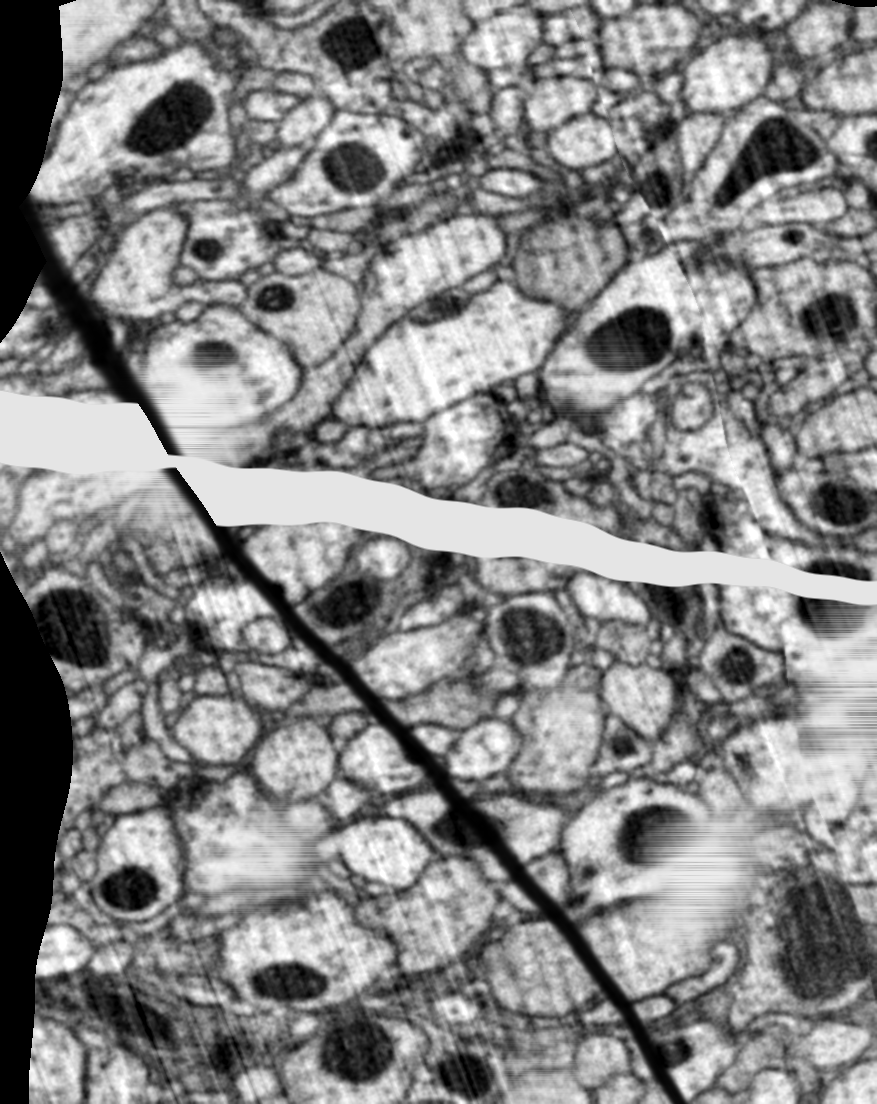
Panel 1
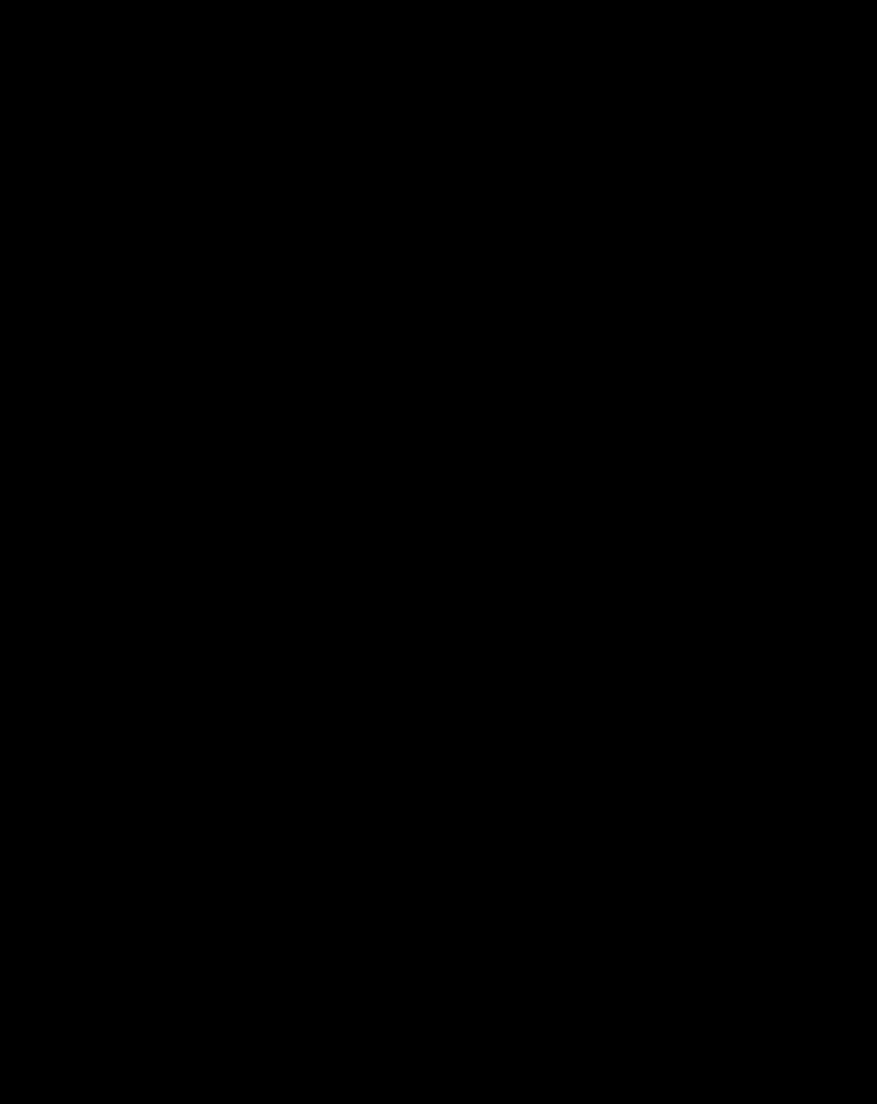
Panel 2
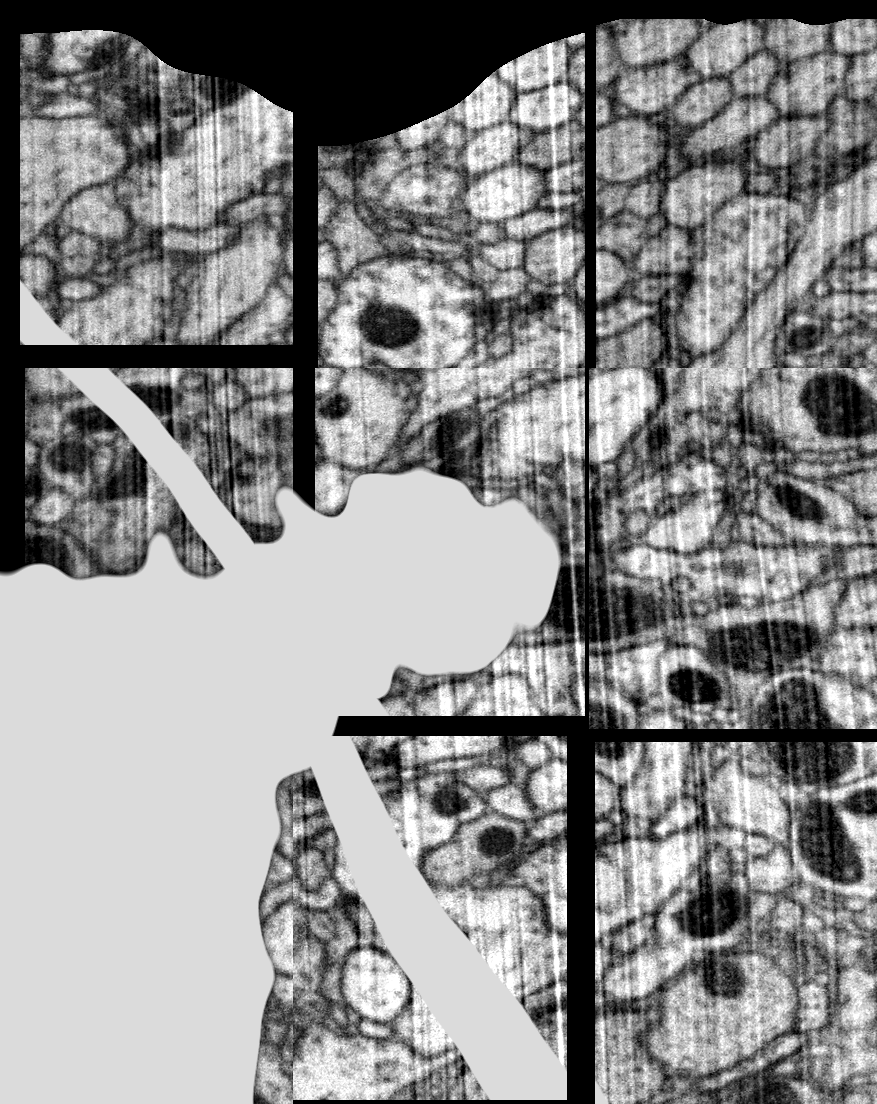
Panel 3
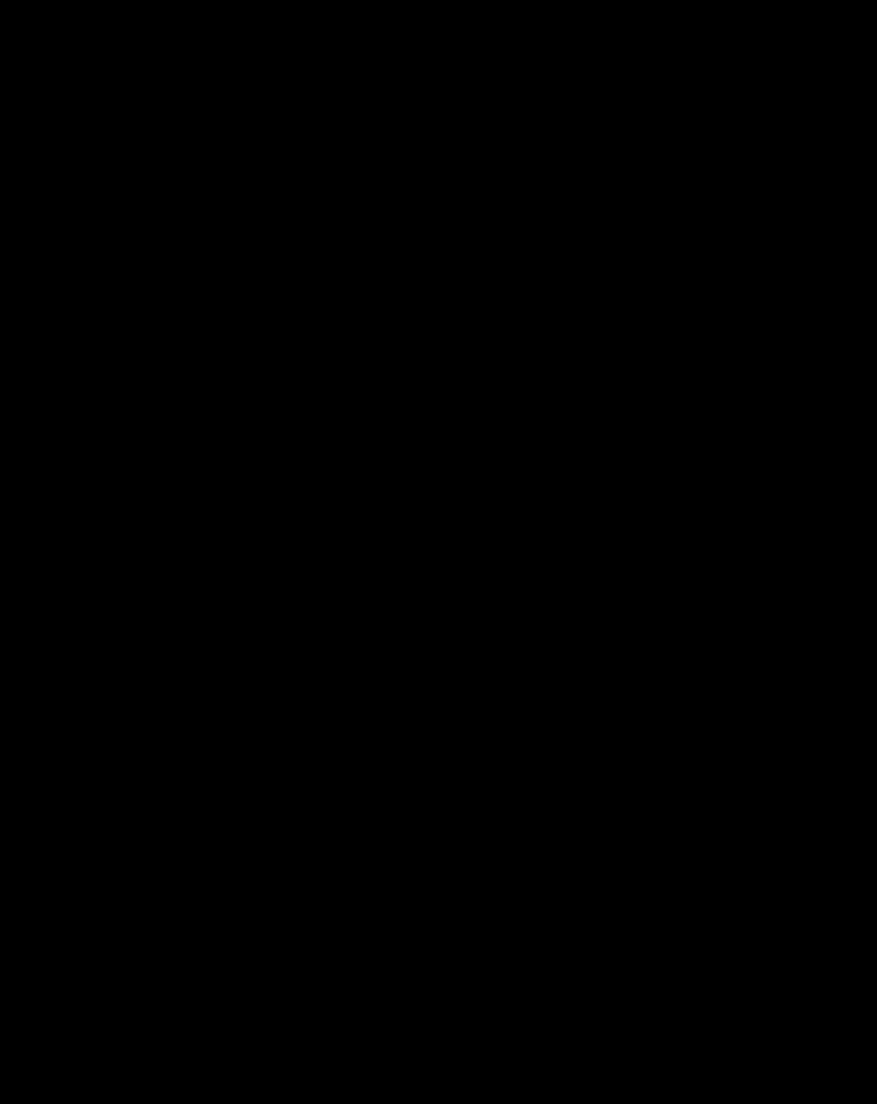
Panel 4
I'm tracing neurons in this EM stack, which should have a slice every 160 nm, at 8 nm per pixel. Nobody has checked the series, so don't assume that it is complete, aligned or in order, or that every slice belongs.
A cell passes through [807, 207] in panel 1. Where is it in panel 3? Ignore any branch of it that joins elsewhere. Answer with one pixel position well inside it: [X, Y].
[837, 306]

